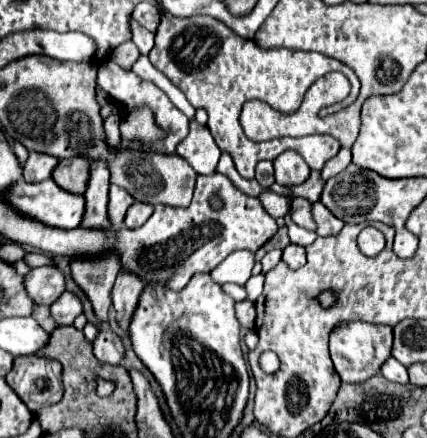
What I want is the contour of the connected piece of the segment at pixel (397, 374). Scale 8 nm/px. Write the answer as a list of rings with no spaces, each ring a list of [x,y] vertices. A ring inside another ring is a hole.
[[[390,357],[384,365],[382,365],[382,369],[380,369],[380,373],[388,379],[388,381],[394,381],[394,383],[408,383],[408,369],[404,367],[404,365],[400,365],[400,361],[396,361],[394,357]]]

